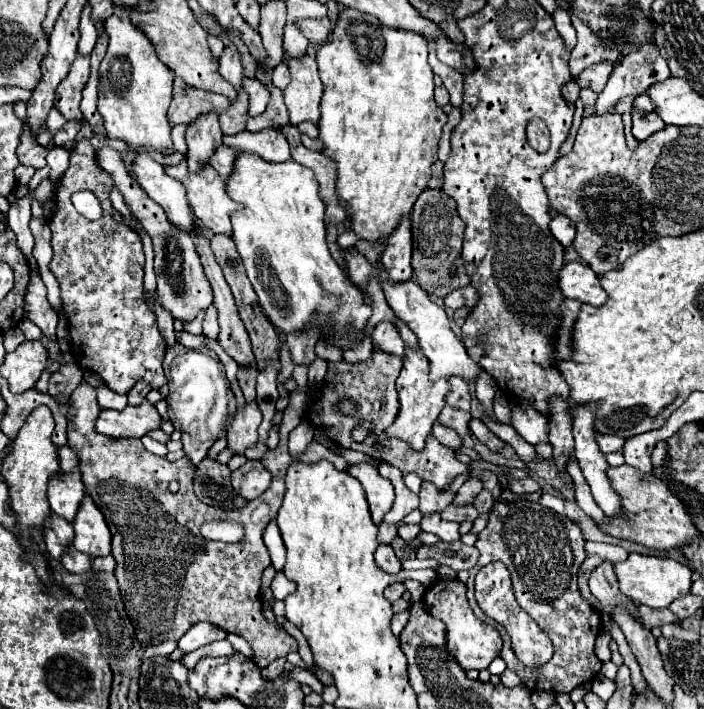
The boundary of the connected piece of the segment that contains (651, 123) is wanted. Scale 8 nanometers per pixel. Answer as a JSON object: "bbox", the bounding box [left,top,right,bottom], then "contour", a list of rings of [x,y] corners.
{"bbox":[632,113,666,141],"contour":[[[634,113],[632,115],[632,133],[640,141],[648,139],[652,133],[656,133],[664,127],[666,127],[666,123],[660,117],[656,117],[654,113],[648,113],[648,117],[644,117],[644,113]]]}

